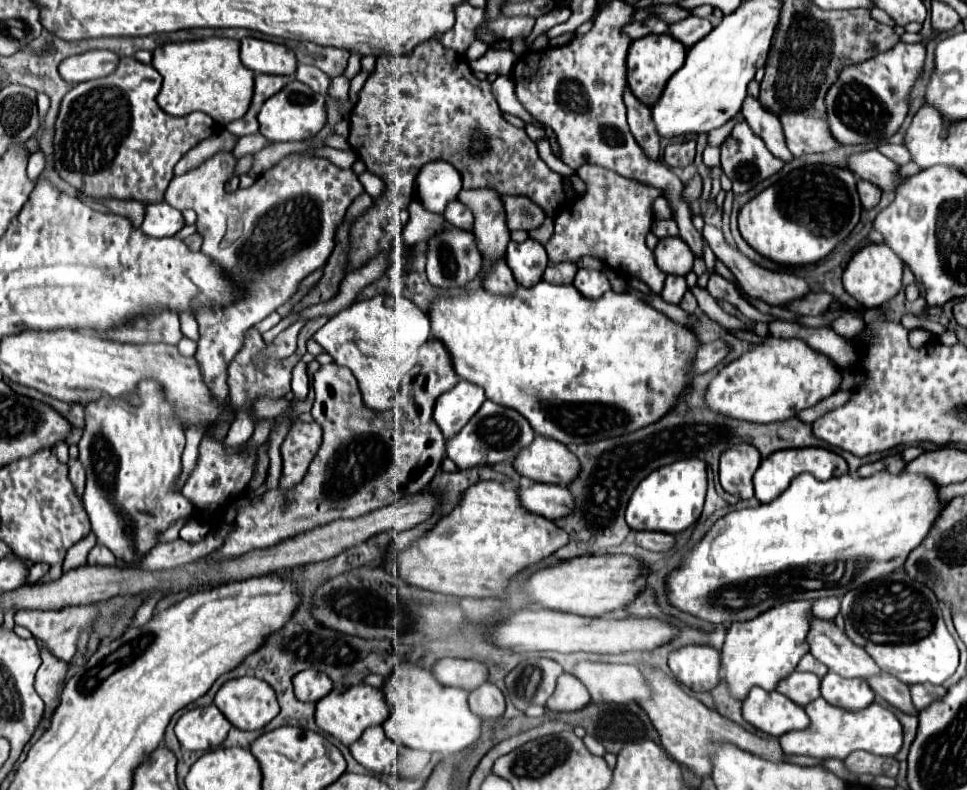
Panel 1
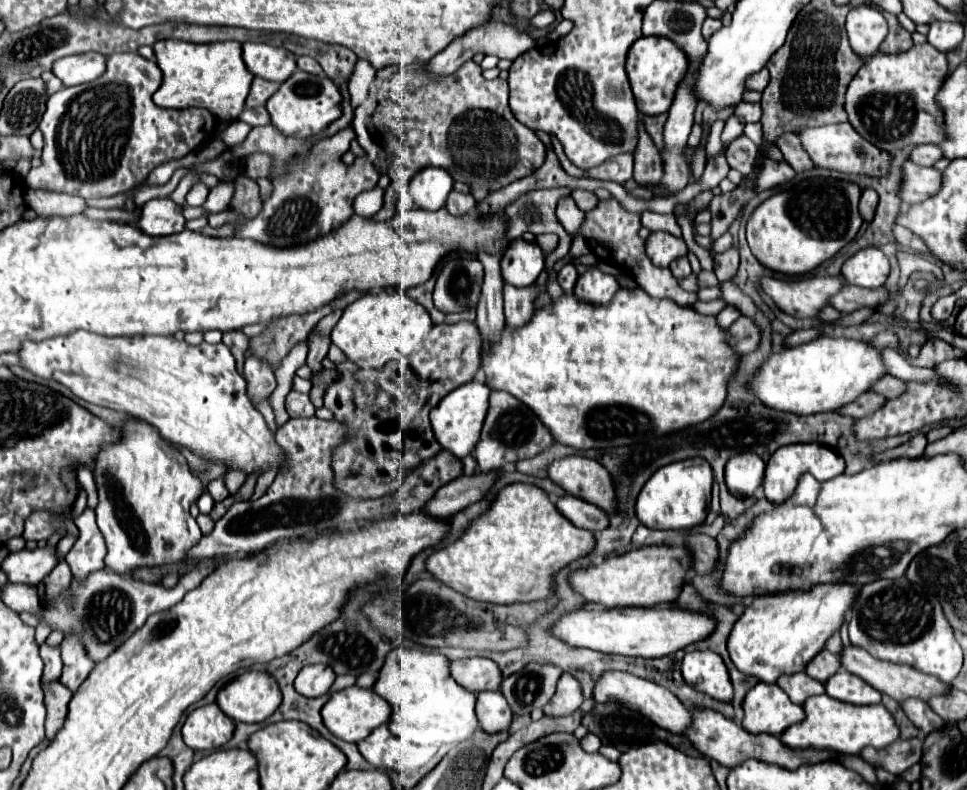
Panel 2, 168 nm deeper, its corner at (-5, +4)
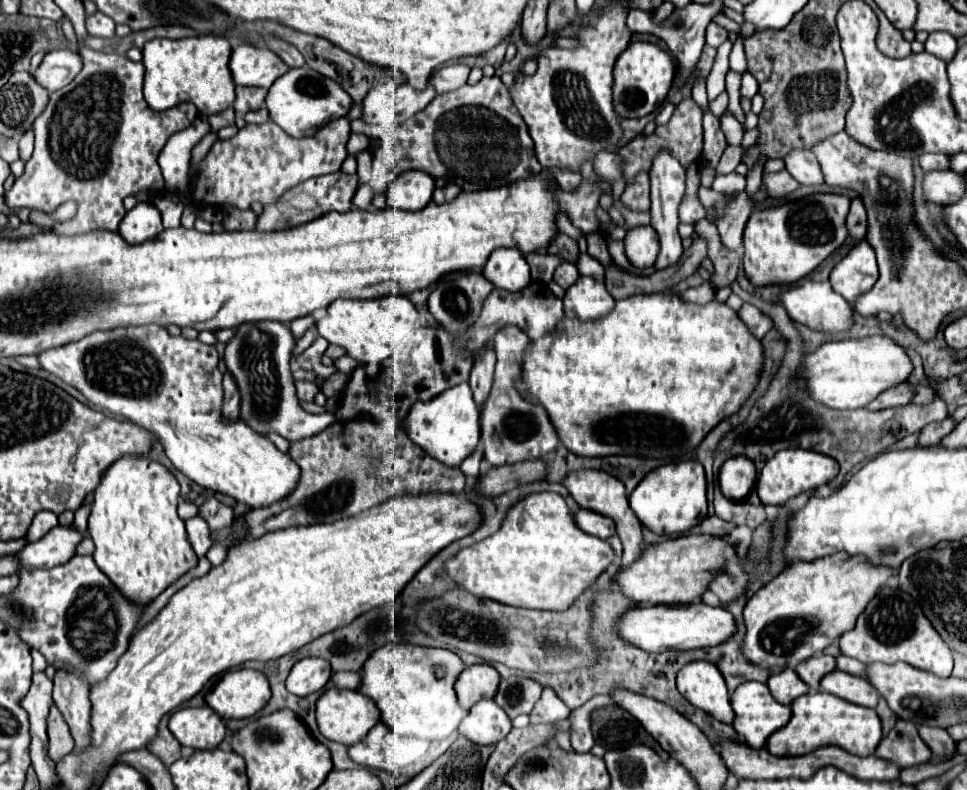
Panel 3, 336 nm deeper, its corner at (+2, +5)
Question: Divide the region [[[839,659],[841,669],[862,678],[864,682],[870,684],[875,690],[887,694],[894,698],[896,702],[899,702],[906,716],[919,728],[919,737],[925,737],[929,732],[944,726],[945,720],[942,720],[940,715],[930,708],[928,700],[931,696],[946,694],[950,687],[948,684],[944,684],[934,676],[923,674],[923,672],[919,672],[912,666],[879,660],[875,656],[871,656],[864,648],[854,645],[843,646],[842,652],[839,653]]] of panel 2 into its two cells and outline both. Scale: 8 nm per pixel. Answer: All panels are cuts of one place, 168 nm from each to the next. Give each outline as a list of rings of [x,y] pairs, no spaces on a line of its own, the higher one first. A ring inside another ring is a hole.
[[[854,645],[843,646],[842,652],[839,653],[839,659],[841,669],[862,678],[864,682],[870,684],[875,690],[887,694],[899,703],[911,697],[919,698],[928,703],[931,696],[946,694],[950,687],[948,684],[944,684],[940,679],[923,674],[923,672],[919,672],[919,670],[912,668],[912,666],[879,660],[875,658],[875,656],[871,656],[864,648]]]
[[[907,698],[899,704],[906,716],[919,728],[919,737],[925,737],[929,732],[944,726],[945,720],[942,720],[927,702],[919,698]]]

